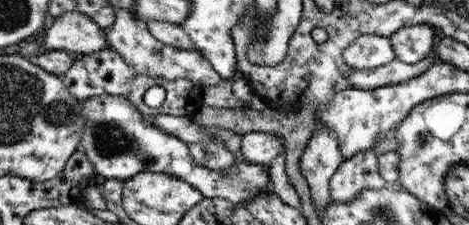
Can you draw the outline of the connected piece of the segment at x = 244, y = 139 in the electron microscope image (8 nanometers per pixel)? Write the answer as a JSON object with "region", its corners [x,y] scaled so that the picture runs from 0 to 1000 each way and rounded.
{"region":[[[533,582],[514,604],[516,707],[533,729],[574,729],[603,667],[601,596]]]}

